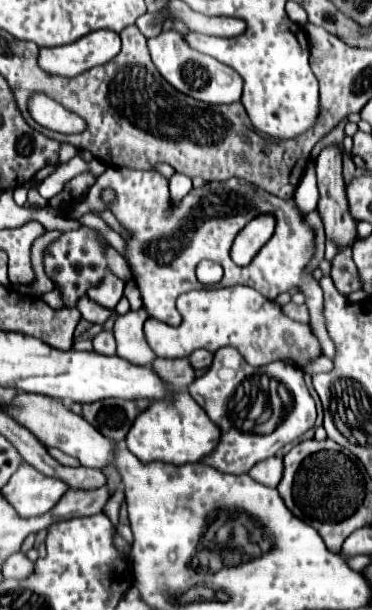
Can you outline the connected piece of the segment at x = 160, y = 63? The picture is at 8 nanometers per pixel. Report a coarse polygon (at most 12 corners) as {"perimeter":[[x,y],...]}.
{"perimeter":[[176,31],[148,39],[152,63],[184,95],[240,101],[242,77]]}

